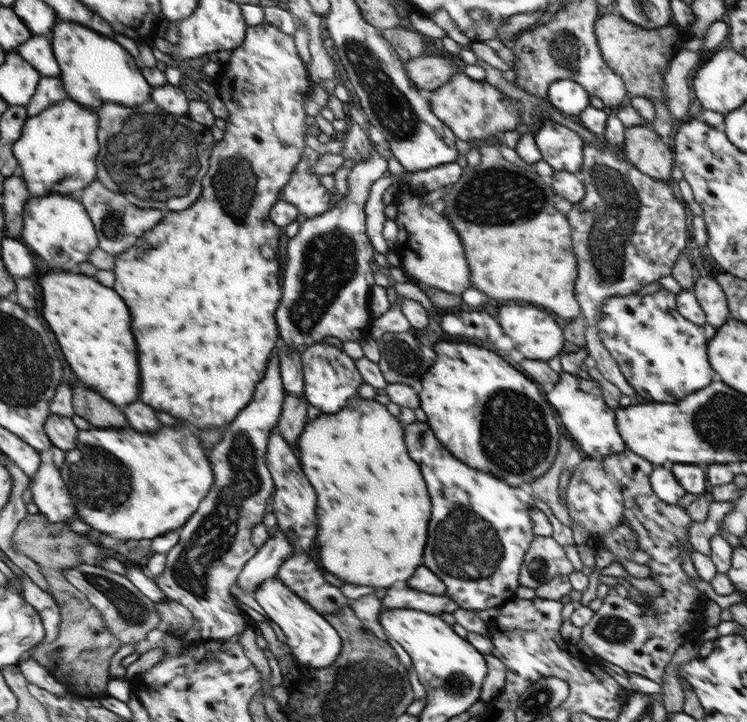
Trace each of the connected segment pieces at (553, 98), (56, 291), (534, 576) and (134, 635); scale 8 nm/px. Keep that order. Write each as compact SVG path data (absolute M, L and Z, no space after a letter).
M558 80L550 84L547 89L546 100L561 114L569 114L576 119L589 105L587 91L571 80Z
M49 274L41 280L45 306L43 316L47 318L49 326L57 334L63 352L67 356L67 362L73 366L75 374L83 384L93 388L95 392L103 394L103 398L115 402L115 404L131 404L139 396L139 360L137 360L137 344L135 336L131 332L131 314L123 298L113 290L97 282L95 278L89 278L85 274Z
M535 535L523 555L519 570L519 584L527 588L537 588L555 575L568 575L573 572L563 548L555 544L551 537Z
M81 564L72 569L63 570L63 576L71 584L82 590L90 602L103 613L109 631L115 633L124 644L135 646L137 642L145 640L153 628L162 628L161 616L153 603L143 592L123 574L109 572L95 564Z

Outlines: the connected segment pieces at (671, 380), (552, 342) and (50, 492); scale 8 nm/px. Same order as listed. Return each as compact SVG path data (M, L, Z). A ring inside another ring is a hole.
M661 287L645 296L633 293L607 298L599 319L599 341L619 365L623 378L646 402L677 403L711 382L713 370L707 364L703 328L679 312L676 294Z
M501 306L499 308L499 326L503 326L503 334L506 334L513 340L515 348L525 358L531 360L547 361L553 356L559 354L559 350L563 348L563 336L561 336L561 328L553 322L553 316L549 316L549 312L545 314L543 310L537 310L533 306Z
M48 455L45 456L40 464L39 471L31 479L30 491L32 492L33 503L38 507L39 512L55 524L67 524L69 519L79 518L79 512L77 512L74 502L71 500L71 492L69 492L65 480L61 478L59 471L52 458Z

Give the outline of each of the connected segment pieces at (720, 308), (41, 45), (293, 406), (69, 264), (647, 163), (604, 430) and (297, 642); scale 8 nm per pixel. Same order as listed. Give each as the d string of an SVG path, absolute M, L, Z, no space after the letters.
M702 276L694 281L692 290L705 311L706 322L714 329L725 324L730 310L727 310L721 284L714 277Z
M33 36L17 52L29 60L43 77L60 76L62 70L54 56L52 42L47 37Z
M295 395L283 397L282 414L278 417L276 429L287 445L296 446L297 436L301 434L305 424L305 410L307 410L305 397L295 397Z
M77 195L31 196L25 205L23 222L21 240L49 264L63 270L73 270L77 264L87 262L91 252L99 246L98 229Z
M651 127L625 128L619 154L649 178L669 180L671 152Z
M561 371L557 382L547 387L547 402L558 411L559 422L563 423L565 432L569 434L574 445L590 459L611 457L611 454L619 454L625 450L623 440L619 436L617 424L613 424L613 412L605 406L601 390L591 380L583 380L581 376L571 376L570 373Z
M279 579L263 580L251 596L265 611L265 617L271 622L275 622L282 630L285 635L284 643L288 646L291 656L299 666L321 669L334 664L338 654L341 654L341 648L343 648L337 630L330 625L326 618L315 612L302 599L299 599Z

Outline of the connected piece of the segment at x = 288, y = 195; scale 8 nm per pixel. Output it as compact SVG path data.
M309 147L303 148L297 168L281 190L281 200L295 206L297 213L306 218L325 213L329 204L327 190L321 186L317 173L311 170L317 158L317 151L313 152Z

